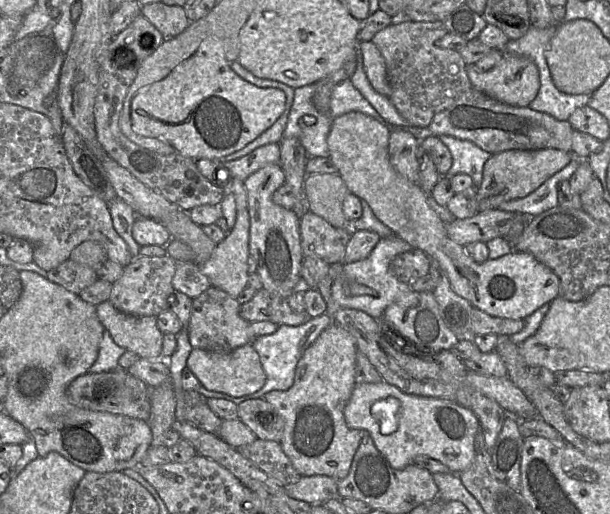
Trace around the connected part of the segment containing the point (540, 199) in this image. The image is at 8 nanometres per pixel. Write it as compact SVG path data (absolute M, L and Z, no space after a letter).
M573 155L567 166L547 179L536 190L523 198L503 202L497 209L536 216L558 206L558 185L562 181L570 180L581 160Z

